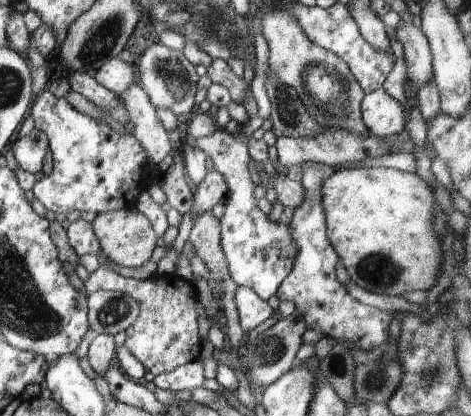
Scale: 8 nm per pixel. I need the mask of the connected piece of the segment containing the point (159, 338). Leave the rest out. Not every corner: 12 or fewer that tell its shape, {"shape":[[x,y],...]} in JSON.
{"shape":[[100,266],[87,295],[133,296],[123,344],[157,376],[199,359],[198,297],[174,274]]}

